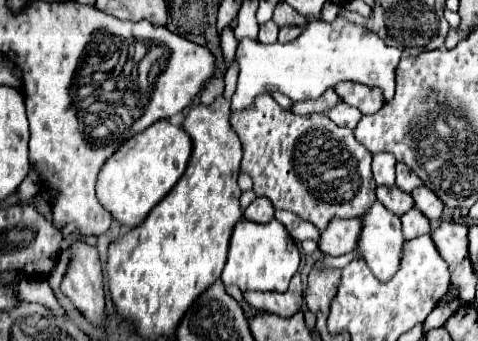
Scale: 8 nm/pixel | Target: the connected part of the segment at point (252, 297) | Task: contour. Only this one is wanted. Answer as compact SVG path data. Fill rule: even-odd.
M296 273L290 281L290 287L286 293L260 293L260 291L242 291L244 301L258 311L266 311L266 313L274 313L280 317L290 317L296 311L300 311L302 305L302 283L300 283L300 275Z

